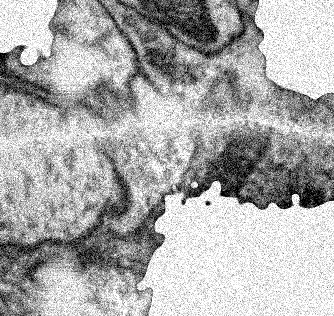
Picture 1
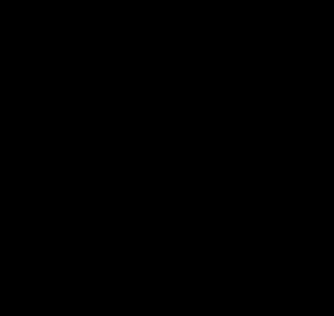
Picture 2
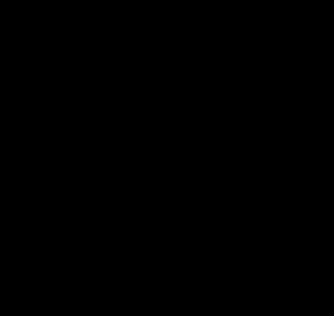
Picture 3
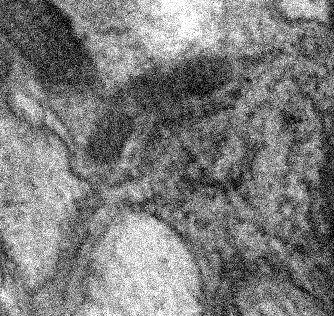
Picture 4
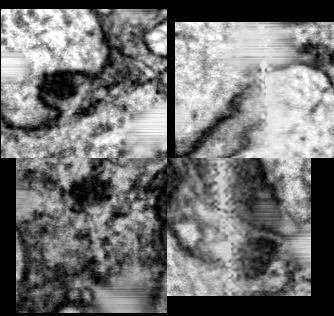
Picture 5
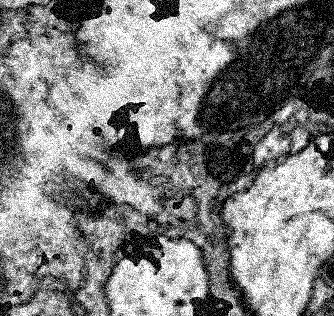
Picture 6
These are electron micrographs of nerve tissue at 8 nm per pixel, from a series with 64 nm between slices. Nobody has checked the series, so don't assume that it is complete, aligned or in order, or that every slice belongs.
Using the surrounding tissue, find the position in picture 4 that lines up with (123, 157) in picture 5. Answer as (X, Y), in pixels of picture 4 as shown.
(286, 127)

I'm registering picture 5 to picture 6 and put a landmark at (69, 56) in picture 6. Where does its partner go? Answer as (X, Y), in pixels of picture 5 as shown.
(125, 94)

